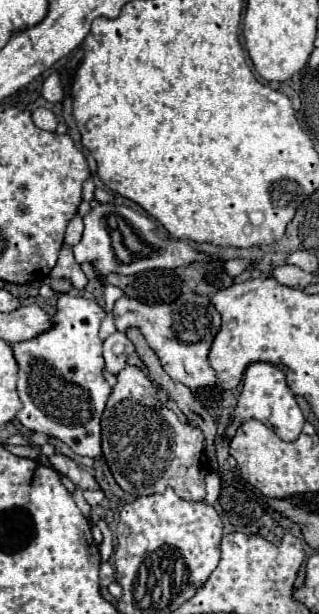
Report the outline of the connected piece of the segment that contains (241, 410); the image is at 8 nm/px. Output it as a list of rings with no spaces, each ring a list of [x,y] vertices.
[[[251,363],[245,371],[245,379],[243,379],[243,389],[241,395],[237,399],[237,405],[231,413],[231,419],[225,427],[225,433],[221,435],[223,439],[231,441],[235,437],[235,431],[249,419],[257,419],[263,425],[267,425],[269,429],[273,429],[277,433],[277,437],[281,437],[283,441],[295,441],[303,429],[303,413],[295,401],[293,391],[287,387],[285,381],[287,373],[283,369],[279,369],[277,365],[271,363]]]

